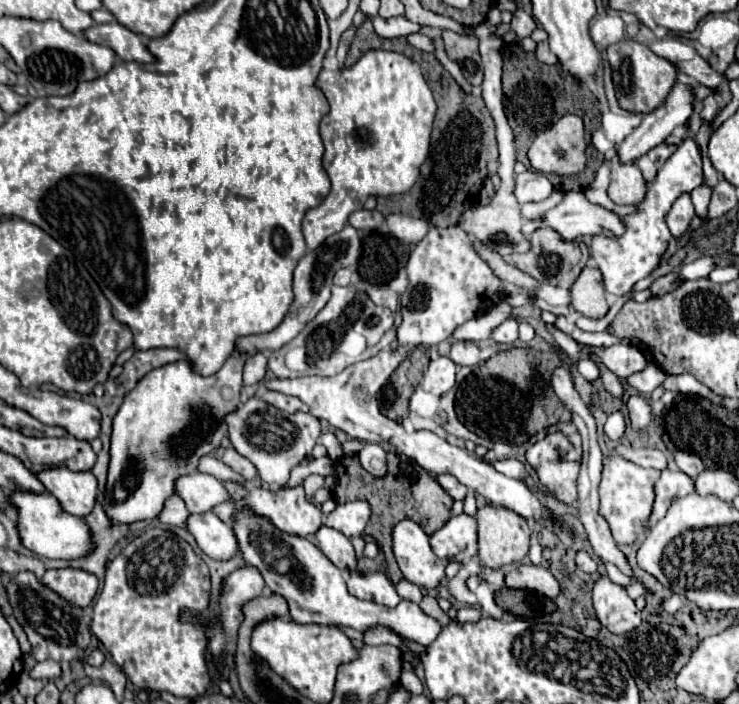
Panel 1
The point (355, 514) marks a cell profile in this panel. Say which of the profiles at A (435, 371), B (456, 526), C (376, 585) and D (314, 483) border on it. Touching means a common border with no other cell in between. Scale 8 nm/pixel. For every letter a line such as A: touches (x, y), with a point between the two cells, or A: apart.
A: apart
B: apart
C: apart
D: apart

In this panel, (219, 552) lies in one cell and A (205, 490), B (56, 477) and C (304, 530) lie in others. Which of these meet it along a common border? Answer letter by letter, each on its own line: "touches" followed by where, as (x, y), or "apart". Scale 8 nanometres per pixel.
A: touches (201, 513)
B: apart
C: touches (220, 518)

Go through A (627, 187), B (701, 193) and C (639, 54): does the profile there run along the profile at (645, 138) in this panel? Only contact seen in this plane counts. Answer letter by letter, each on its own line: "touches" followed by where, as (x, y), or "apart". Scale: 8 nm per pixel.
A: touches (623, 161)
B: apart
C: touches (663, 103)

